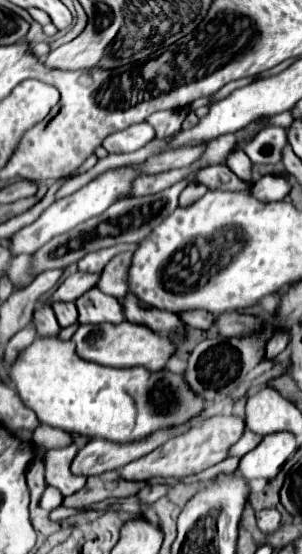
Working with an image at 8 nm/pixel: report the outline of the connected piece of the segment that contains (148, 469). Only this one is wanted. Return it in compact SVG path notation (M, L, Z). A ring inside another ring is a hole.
M230 415L230 417L210 417L202 425L188 429L186 433L172 437L152 453L128 463L126 467L120 469L120 477L128 481L144 481L144 479L180 479L188 475L196 475L206 471L208 467L218 465L228 457L230 447L244 435L246 423L242 417Z

